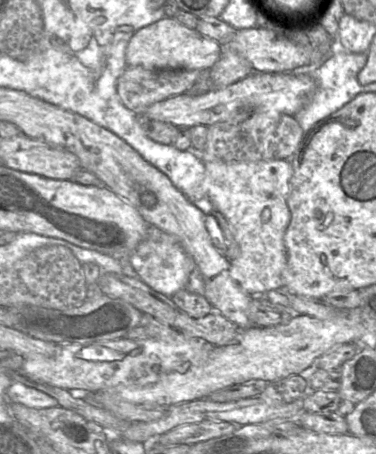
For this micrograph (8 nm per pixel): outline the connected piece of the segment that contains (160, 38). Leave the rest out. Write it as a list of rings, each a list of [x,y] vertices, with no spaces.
[[[174,18],[161,20],[136,31],[126,48],[127,66],[139,66],[148,70],[207,70],[220,58],[223,47],[216,41],[190,29]]]

